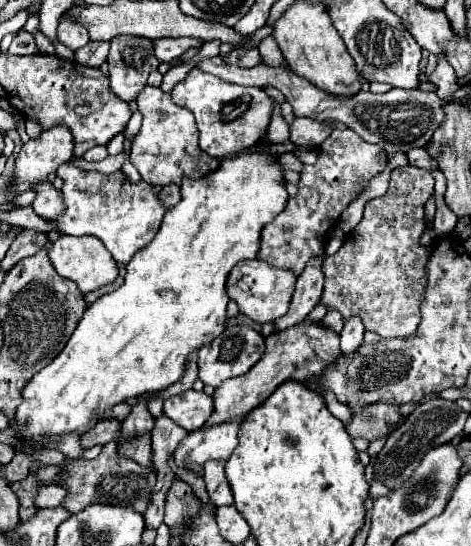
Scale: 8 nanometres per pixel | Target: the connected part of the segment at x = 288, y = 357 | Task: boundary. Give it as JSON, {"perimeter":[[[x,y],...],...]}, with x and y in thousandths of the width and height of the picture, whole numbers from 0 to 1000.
{"perimeter":[[[643,588],[614,603],[588,606],[563,621],[563,654],[520,687],[490,690],[452,723],[456,753],[435,778],[456,778],[461,771],[482,771],[486,764],[507,764],[507,756],[529,756],[550,745],[597,701],[631,698],[648,701],[665,687],[682,687],[694,668],[720,654],[720,610],[686,595],[686,588]]]}

